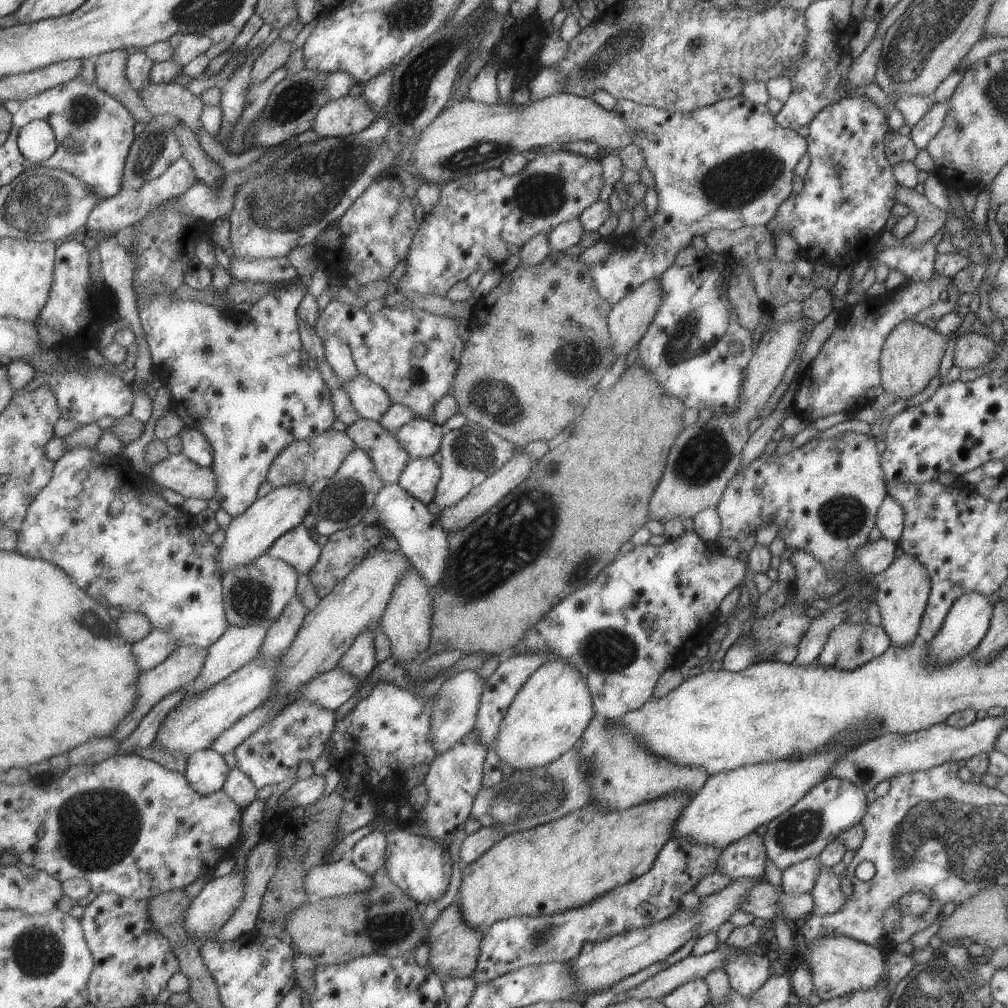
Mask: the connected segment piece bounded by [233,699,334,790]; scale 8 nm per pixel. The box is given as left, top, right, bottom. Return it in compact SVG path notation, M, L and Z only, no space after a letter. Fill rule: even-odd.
M295 699L234 748L236 767L253 781L256 790L271 785L275 788L279 782L295 776L299 762L313 763L321 756L333 730L333 713L313 701Z

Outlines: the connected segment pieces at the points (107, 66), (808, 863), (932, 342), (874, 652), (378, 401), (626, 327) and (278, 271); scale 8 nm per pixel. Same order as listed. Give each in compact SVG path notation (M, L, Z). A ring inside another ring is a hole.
M117 49L93 58L98 89L118 100L134 118L135 122L147 124L152 114L144 107L141 97L130 87L125 78L124 66L129 52Z
M809 857L781 870L780 888L791 894L810 893L822 864L818 857Z
M903 321L896 324L887 335L879 355L882 389L896 399L903 400L921 392L927 386L927 382L935 376L949 339L950 335L943 335L936 329L930 329L919 323Z
M841 622L829 632L816 662L850 671L879 656L891 643L879 625Z
M358 374L352 381L341 384L353 408L364 419L378 422L392 405L385 390L366 376Z
M657 279L645 280L610 308L607 324L616 358L645 334L659 308L661 295Z
M286 256L251 260L230 258L229 274L234 280L273 285L289 283L297 278L296 270Z

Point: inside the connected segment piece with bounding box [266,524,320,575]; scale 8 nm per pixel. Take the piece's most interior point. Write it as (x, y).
(296, 548)

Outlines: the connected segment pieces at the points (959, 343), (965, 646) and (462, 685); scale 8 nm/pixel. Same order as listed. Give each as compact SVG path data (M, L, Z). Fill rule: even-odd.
M973 331L963 332L954 338L952 363L959 368L975 368L984 365L994 355L995 343L988 337Z
M970 592L958 596L951 604L948 614L945 615L941 628L928 642L928 659L932 663L945 664L957 657L973 652L978 642L987 632L992 615L992 605L987 596L981 593Z
M461 671L445 679L437 694L433 696L430 741L436 754L451 748L466 732L473 730L484 682L474 671Z

